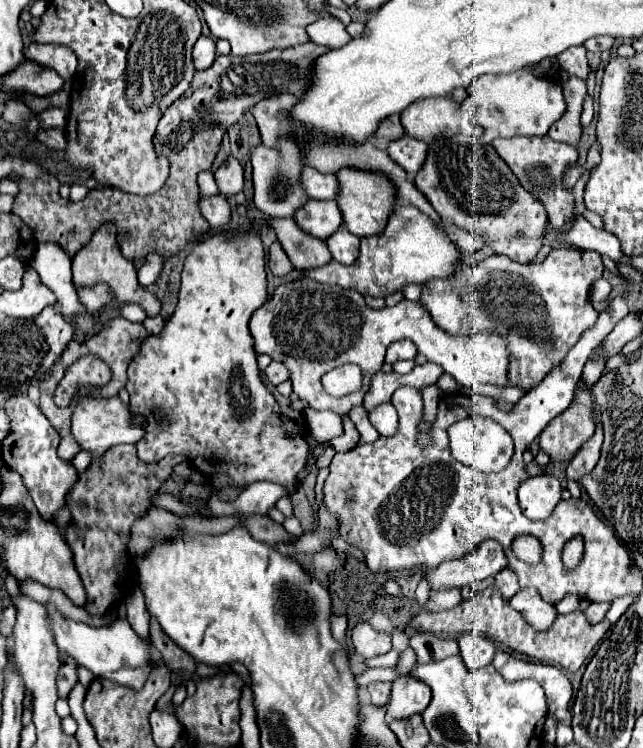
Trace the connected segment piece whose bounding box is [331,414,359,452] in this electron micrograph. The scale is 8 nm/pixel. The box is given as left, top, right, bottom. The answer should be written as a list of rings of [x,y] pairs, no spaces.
[[[349,414],[343,416],[343,434],[331,440],[331,446],[335,452],[349,452],[351,448],[357,446],[359,440],[359,432],[355,430],[355,424],[351,424]]]

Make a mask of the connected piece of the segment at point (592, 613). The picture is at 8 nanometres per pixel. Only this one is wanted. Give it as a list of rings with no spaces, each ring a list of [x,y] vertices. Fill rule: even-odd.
[[[591,602],[591,604],[587,606],[587,610],[585,610],[585,616],[587,616],[589,622],[595,624],[595,622],[601,622],[601,620],[603,620],[605,610],[607,610],[607,604],[595,604],[595,602]]]

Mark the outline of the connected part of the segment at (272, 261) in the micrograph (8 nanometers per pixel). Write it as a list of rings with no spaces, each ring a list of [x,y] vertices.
[[[273,242],[271,248],[269,248],[269,270],[275,276],[285,276],[285,274],[289,274],[293,270],[293,264],[289,262],[289,258],[283,252],[279,242]]]

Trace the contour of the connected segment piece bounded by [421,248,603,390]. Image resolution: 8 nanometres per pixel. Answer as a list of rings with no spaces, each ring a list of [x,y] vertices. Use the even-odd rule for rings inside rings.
[[[553,250],[541,264],[519,264],[503,254],[493,254],[477,266],[459,264],[451,276],[423,284],[421,304],[447,334],[459,330],[459,324],[469,324],[477,332],[501,336],[509,352],[507,384],[531,390],[599,318],[589,298],[593,282],[601,276],[601,254],[591,250]]]

